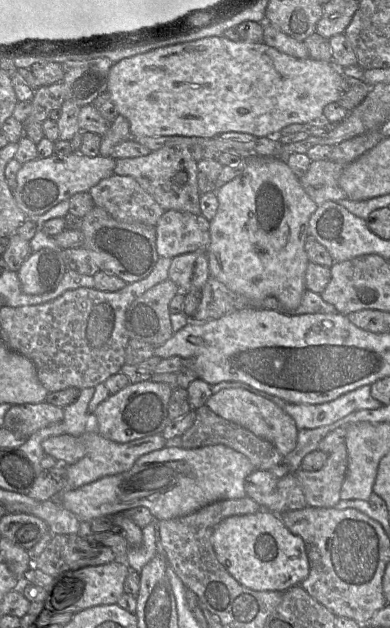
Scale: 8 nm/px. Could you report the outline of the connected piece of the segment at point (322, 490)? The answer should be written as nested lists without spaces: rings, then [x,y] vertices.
[[[341,443],[328,454],[323,467],[316,471],[297,470],[295,478],[299,482],[306,500],[306,507],[334,508],[341,500],[340,491],[348,466],[345,443]]]

